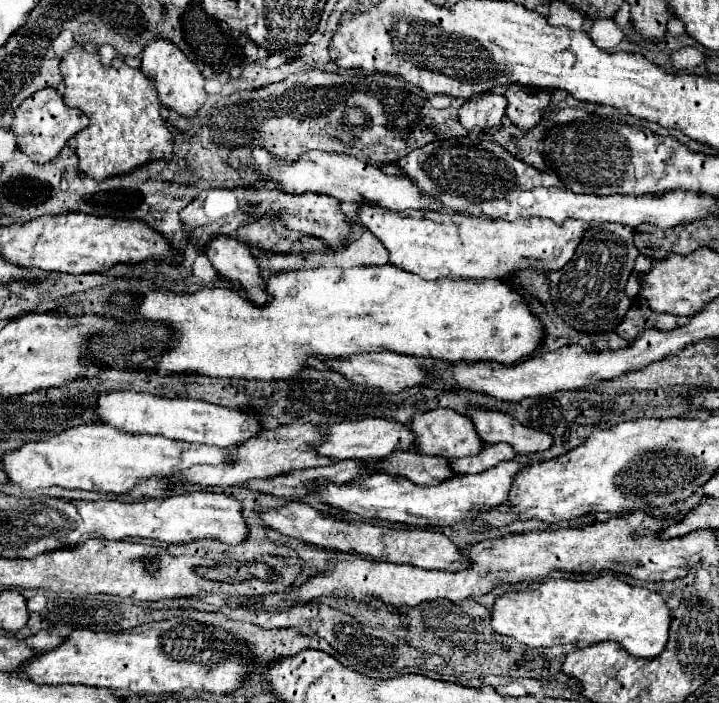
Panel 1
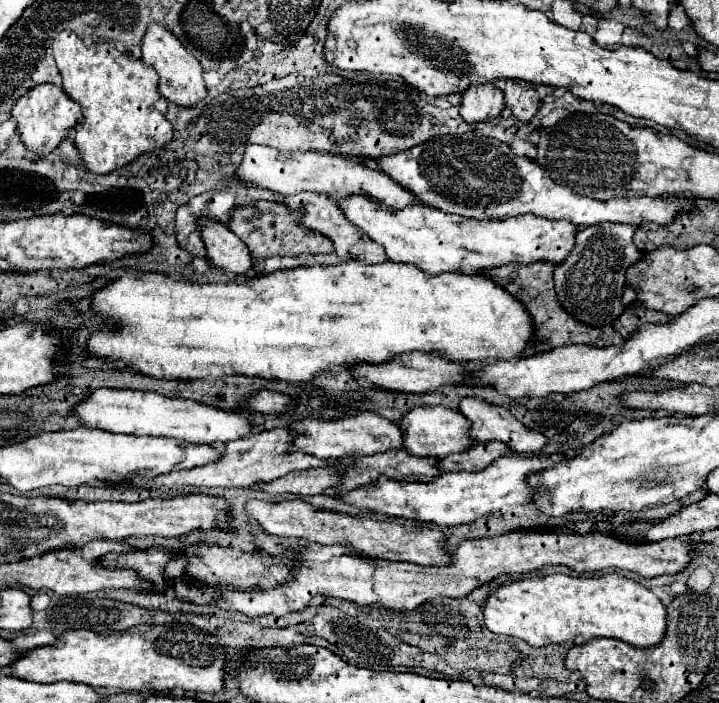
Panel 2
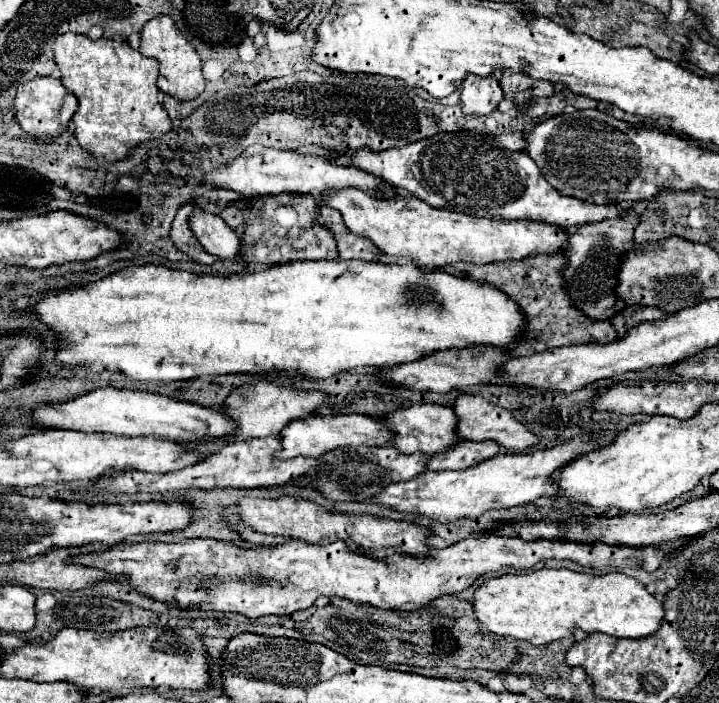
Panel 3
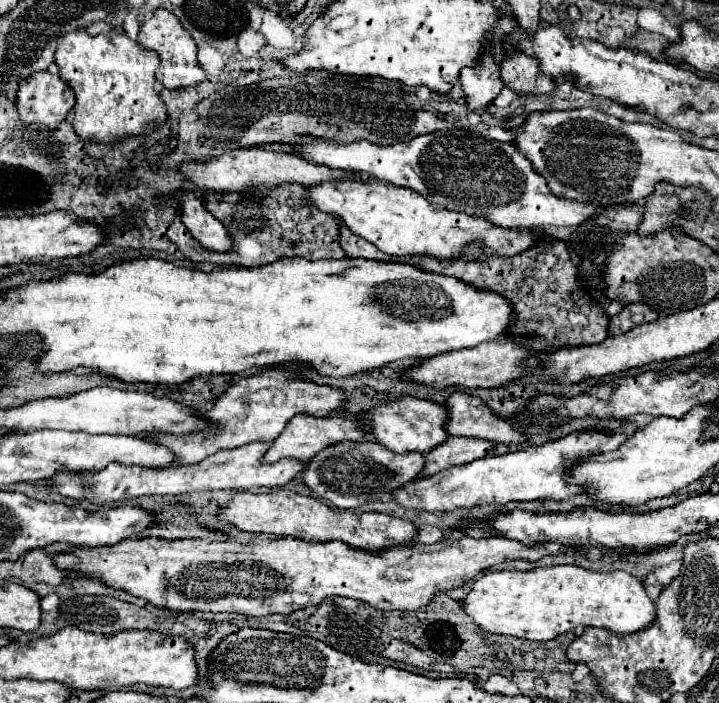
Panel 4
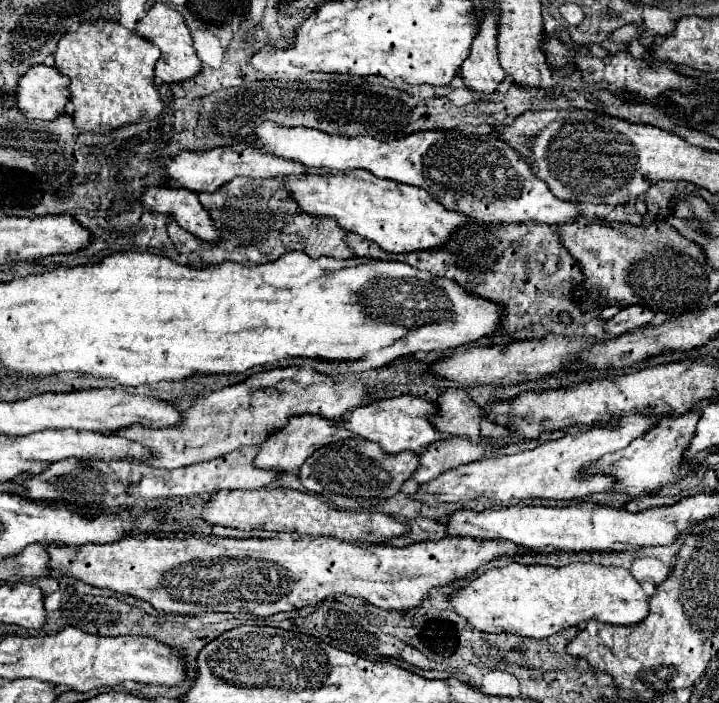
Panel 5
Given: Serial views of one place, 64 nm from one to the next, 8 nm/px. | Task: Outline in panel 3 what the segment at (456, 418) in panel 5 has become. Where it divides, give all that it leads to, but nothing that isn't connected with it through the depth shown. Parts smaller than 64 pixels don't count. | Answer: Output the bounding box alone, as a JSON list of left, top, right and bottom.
[454,394,538,452]

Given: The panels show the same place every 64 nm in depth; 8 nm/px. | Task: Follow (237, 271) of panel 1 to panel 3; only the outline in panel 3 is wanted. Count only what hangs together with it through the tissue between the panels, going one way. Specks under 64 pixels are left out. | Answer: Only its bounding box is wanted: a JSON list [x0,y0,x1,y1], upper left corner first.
[192,212,242,262]

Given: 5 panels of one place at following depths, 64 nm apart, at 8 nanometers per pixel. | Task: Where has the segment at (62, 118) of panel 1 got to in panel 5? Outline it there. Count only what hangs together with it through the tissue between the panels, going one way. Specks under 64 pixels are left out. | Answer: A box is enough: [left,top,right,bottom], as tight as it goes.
[16,66,70,120]

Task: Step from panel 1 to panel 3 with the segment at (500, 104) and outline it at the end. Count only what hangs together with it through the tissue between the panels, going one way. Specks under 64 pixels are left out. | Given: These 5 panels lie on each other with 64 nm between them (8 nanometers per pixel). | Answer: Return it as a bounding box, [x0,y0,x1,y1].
[462,76,504,116]

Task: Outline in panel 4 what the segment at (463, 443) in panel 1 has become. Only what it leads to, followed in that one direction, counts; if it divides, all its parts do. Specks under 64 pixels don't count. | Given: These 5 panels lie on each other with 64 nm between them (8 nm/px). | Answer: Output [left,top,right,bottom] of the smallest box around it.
[360,396,448,454]

